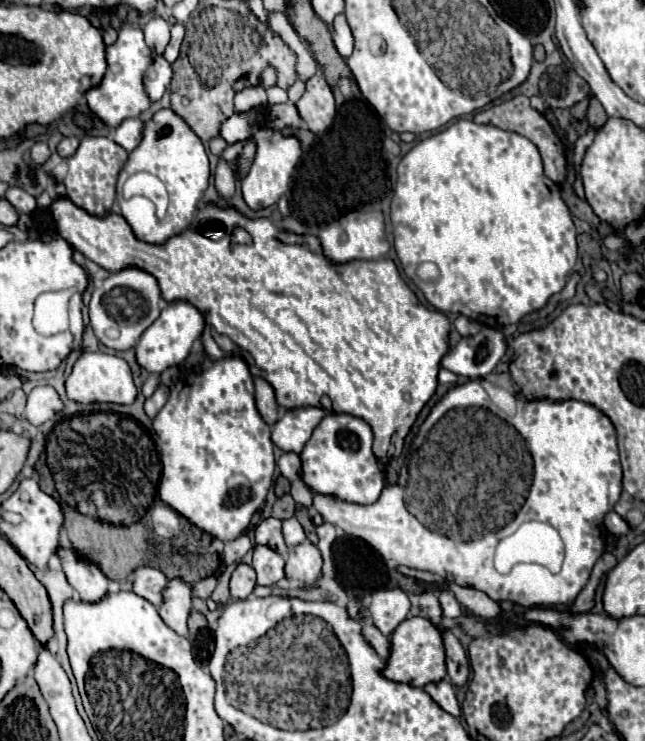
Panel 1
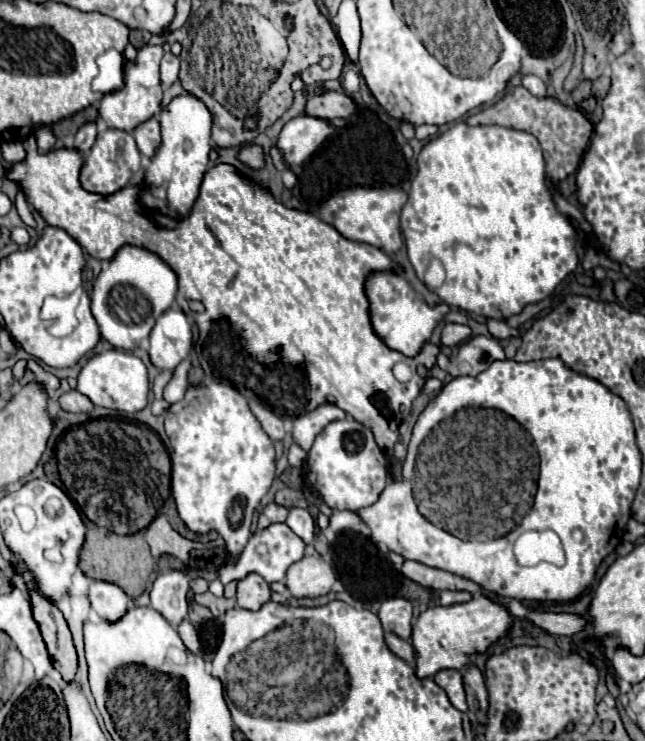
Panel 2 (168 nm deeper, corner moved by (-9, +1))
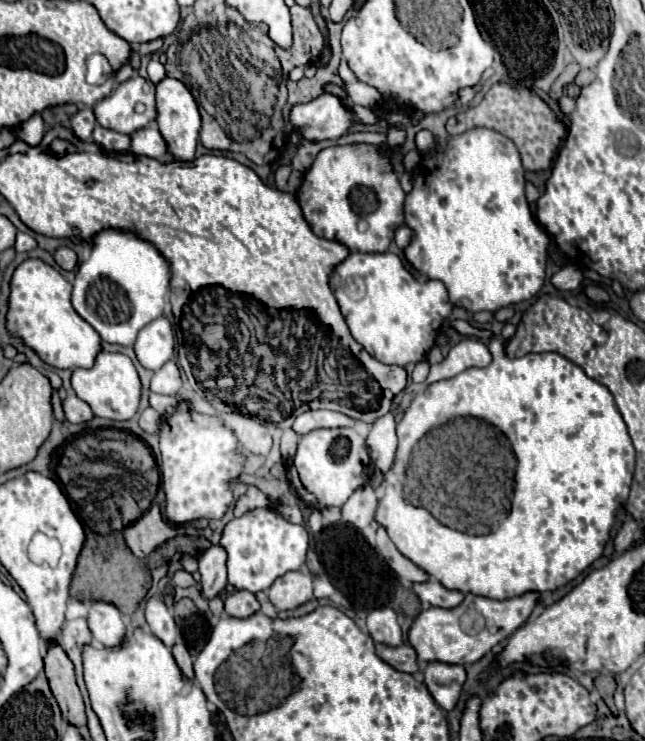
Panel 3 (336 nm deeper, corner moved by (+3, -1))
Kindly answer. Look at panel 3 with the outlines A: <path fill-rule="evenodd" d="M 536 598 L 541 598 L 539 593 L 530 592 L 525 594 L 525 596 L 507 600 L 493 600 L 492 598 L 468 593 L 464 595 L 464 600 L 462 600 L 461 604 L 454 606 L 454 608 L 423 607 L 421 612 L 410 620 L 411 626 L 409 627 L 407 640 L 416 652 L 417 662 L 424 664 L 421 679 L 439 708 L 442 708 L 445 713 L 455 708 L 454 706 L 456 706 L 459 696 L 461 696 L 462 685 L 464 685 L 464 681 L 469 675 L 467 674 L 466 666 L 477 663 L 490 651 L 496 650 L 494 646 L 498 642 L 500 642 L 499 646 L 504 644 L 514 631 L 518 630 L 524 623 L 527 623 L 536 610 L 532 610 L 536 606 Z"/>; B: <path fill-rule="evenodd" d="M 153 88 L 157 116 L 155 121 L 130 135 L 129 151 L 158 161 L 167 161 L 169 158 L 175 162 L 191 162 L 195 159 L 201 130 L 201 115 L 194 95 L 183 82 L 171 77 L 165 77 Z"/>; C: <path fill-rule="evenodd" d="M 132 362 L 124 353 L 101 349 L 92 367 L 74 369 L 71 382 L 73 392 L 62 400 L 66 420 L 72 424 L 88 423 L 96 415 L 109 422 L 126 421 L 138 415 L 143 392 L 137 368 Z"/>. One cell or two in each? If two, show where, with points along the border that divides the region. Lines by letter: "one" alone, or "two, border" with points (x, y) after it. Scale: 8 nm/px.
A: two, border (424, 664), (428, 661), (442, 661), (444, 663), (465, 666)
B: two, border (155, 121), (157, 129), (164, 140), (168, 157)
C: two, border (72, 392), (84, 402), (94, 414)

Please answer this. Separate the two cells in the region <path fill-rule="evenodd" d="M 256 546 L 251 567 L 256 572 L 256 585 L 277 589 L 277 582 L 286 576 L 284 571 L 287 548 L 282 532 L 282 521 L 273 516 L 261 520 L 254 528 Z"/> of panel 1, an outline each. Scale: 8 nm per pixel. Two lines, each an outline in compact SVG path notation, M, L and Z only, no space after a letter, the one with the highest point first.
M273 516L261 520L254 528L255 542L259 546L270 547L279 556L286 556L287 548L282 532L282 521Z
M256 545L252 558L251 567L256 572L256 585L277 589L277 582L286 576L285 557L279 556L270 547Z

